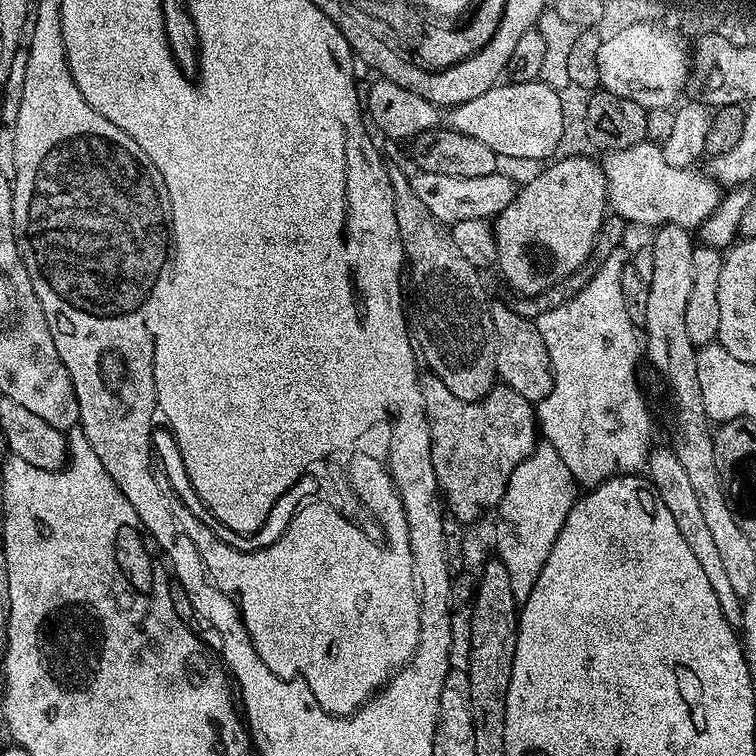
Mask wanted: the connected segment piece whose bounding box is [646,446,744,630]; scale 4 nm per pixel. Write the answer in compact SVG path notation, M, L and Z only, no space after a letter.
M656 446L649 451L646 457L646 476L653 490L658 494L658 498L662 498L666 510L670 510L674 523L678 525L678 531L682 534L682 539L686 541L686 546L690 546L694 558L698 558L698 566L702 566L702 571L706 573L710 586L714 586L714 594L718 594L718 606L722 610L726 622L731 628L743 629L742 598L738 594L734 594L734 590L730 587L726 570L722 566L722 558L718 555L718 550L715 548L715 543L702 515L702 509L698 506L698 498L694 495L690 478L686 474L686 469L682 467L682 462L678 462L676 453L672 451L671 447L659 448Z

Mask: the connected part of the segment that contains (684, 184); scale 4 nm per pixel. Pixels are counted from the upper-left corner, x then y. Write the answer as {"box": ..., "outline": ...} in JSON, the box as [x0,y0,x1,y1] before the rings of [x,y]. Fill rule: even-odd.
{"box":[600,139,721,230],"outline":[[[649,139],[638,146],[607,152],[602,158],[600,165],[607,182],[609,209],[629,224],[673,224],[696,230],[720,204],[721,185],[707,171],[699,172],[696,166],[670,166],[663,147]]]}

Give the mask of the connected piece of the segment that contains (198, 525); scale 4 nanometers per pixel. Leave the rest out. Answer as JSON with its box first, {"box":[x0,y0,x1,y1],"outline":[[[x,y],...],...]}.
{"box":[152,466,420,716],"outline":[[[156,466],[153,467],[152,473],[154,482],[158,482],[158,490],[162,490],[162,498],[166,498],[166,510],[170,510],[170,514],[174,514],[178,526],[182,526],[182,530],[186,530],[186,535],[190,537],[190,542],[194,542],[194,547],[202,558],[204,568],[208,571],[209,580],[216,585],[218,590],[227,592],[236,601],[236,606],[240,610],[240,620],[250,634],[250,642],[254,642],[254,650],[258,654],[258,658],[262,658],[262,662],[266,662],[269,670],[284,680],[295,680],[299,677],[308,685],[308,690],[314,694],[316,707],[326,710],[331,716],[351,716],[353,712],[363,708],[373,696],[383,689],[387,678],[393,673],[394,667],[400,664],[400,661],[404,660],[412,650],[412,645],[416,640],[416,627],[420,620],[418,572],[412,563],[412,551],[410,550],[412,543],[410,520],[402,520],[402,528],[396,528],[390,532],[394,538],[392,548],[374,548],[370,542],[366,542],[366,538],[362,538],[360,532],[356,532],[344,524],[342,521],[343,507],[335,506],[331,512],[299,512],[294,514],[290,526],[286,526],[286,530],[273,544],[253,552],[243,552],[222,542],[222,538],[218,538],[214,534],[214,530],[210,530],[207,522],[194,518],[194,514],[190,514],[190,510],[184,505],[182,498],[178,498],[178,494],[174,494],[174,486],[170,486],[170,478],[166,478],[166,470]]]}

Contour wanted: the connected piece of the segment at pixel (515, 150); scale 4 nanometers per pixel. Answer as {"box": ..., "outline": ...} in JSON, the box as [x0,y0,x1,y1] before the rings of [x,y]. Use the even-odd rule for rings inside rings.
{"box":[446,79,563,161],"outline":[[[539,79],[517,84],[501,82],[486,90],[486,94],[478,94],[478,98],[447,109],[446,116],[449,129],[476,138],[498,157],[509,156],[512,160],[547,161],[555,153],[563,134],[559,91]]]}

